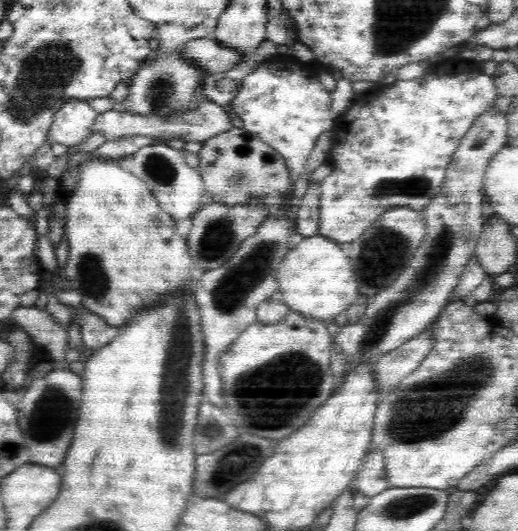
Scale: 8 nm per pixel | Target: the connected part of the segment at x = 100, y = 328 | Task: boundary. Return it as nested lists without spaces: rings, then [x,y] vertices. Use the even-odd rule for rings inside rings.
[[[82,308],[80,312],[82,323],[80,323],[80,333],[82,333],[82,341],[87,351],[100,348],[115,336],[120,334],[120,328],[108,324],[104,318],[98,317],[91,311]]]

